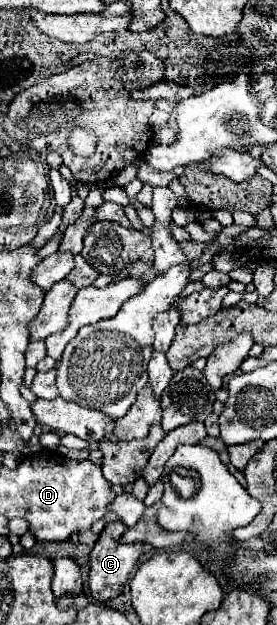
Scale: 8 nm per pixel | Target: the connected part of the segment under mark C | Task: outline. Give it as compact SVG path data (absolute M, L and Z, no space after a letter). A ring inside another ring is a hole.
M102 534L90 552L90 594L96 602L116 598L132 578L142 544L120 544L116 538Z

